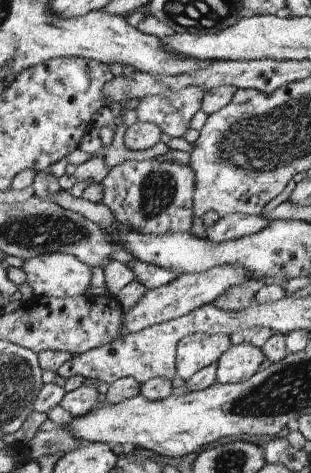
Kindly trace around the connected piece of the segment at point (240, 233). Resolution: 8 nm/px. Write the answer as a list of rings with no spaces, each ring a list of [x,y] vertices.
[[[241,212],[227,214],[206,229],[207,238],[215,243],[239,239],[261,231],[269,222],[261,215],[254,216]]]

